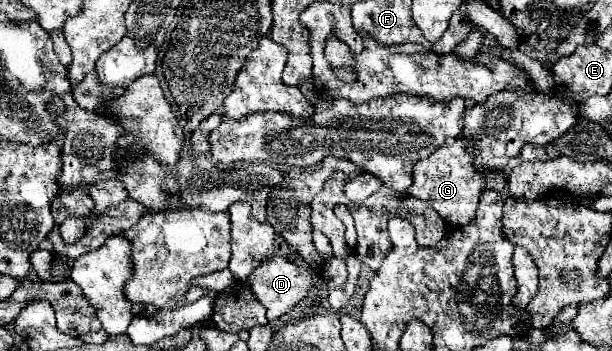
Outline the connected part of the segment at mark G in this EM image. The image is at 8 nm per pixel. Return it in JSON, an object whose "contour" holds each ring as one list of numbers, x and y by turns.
{"contour":[[459,136,443,144,439,150,435,150,435,154,417,162,417,166,413,168,413,184,409,188,411,196,425,198,446,224,457,228,473,221,483,190,493,189,500,193,507,182,504,174,482,170,477,172,473,164,473,150,469,150,469,146,473,144,469,144,467,138]]}

